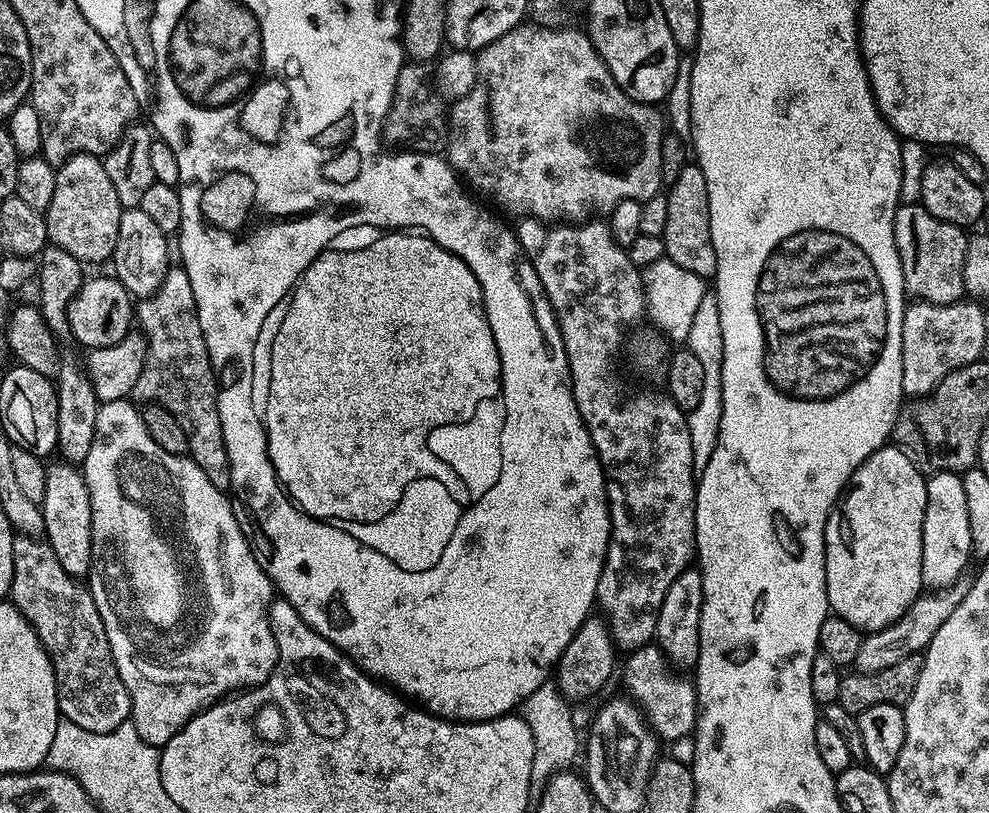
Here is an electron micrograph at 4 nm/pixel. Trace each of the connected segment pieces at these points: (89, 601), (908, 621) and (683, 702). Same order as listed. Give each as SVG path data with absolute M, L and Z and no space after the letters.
M16 534L12 537L12 591L11 603L26 618L36 632L52 663L56 679L56 693L61 717L91 732L113 732L118 726L129 723L132 715L130 694L118 674L118 666L112 657L110 642L106 638L106 626L98 614L98 606L92 597L92 589L77 577L62 570L58 554L48 545L47 539Z
M963 574L948 588L925 591L908 607L906 614L898 618L898 622L877 632L867 633L861 639L855 667L862 672L877 672L886 670L886 666L894 666L894 662L902 662L902 658L923 653L934 634L938 634L938 626L942 626L942 622L946 622L946 618L958 610L962 598L966 598L969 583L969 577Z
M655 642L642 645L629 656L632 657L624 668L624 680L632 691L631 699L642 709L653 733L666 742L692 736L698 715L695 683L689 677L687 680L676 673L679 671L673 667L663 649Z

